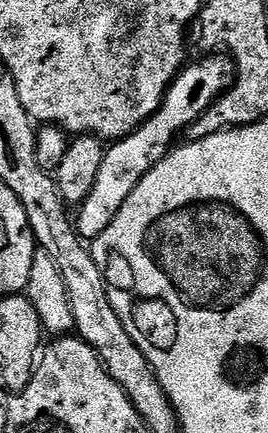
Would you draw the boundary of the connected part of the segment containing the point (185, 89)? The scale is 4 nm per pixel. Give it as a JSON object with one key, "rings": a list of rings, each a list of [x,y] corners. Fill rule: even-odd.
{"rings":[[[212,53],[207,57],[209,58],[198,62],[193,68],[191,65],[185,66],[168,89],[164,102],[155,115],[105,150],[94,190],[90,191],[90,195],[79,206],[78,215],[76,214],[77,233],[84,240],[93,241],[110,227],[122,204],[130,197],[130,192],[173,148],[174,137],[178,133],[183,134],[235,85],[235,60],[224,53]]]}

